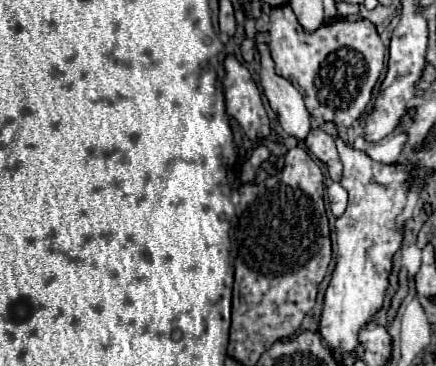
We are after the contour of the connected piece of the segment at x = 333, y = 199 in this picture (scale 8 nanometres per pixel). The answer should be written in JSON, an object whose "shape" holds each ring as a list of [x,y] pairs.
{"shape":[[[331,182],[327,186],[327,194],[329,194],[329,206],[335,218],[339,218],[345,208],[347,208],[347,192],[343,190],[343,186],[339,182]]]}

